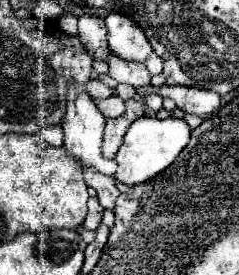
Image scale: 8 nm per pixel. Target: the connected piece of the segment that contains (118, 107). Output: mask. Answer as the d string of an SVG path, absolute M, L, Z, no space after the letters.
M111 96L107 100L97 100L97 106L105 112L107 118L117 118L125 110L125 102L119 96Z

